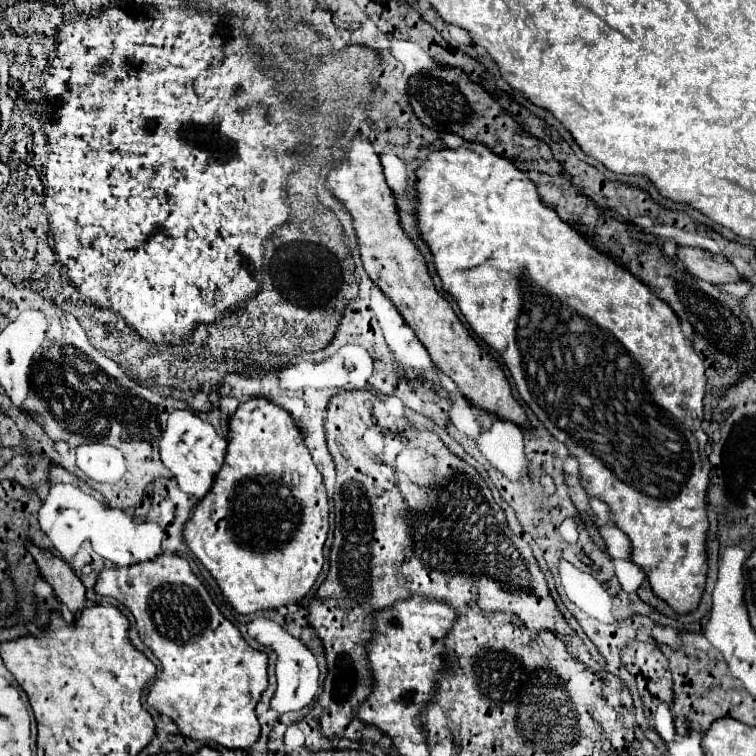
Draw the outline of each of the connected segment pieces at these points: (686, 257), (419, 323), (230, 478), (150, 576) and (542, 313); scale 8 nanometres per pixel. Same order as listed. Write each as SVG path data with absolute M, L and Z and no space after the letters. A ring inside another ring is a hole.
M680 248L678 258L684 264L684 268L694 274L700 280L706 280L710 284L730 284L730 282L744 282L746 278L734 268L734 264L722 256L722 254L712 254L700 248Z
M356 136L354 144L348 148L346 164L334 168L328 174L326 188L330 188L334 196L344 202L346 210L354 218L358 248L366 274L394 302L406 324L414 330L416 338L428 350L434 366L458 386L458 390L470 404L490 412L500 420L518 424L518 428L522 430L530 430L528 416L514 400L510 382L504 376L502 366L494 360L494 356L490 356L482 346L474 342L472 334L458 320L450 302L436 290L424 254L400 226L396 202L392 190L384 180L380 158L366 138Z
M254 398L248 402L242 402L238 406L238 410L234 412L234 416L230 416L230 424L228 424L228 452L226 452L226 460L222 470L218 472L214 486L210 488L210 492L206 494L206 498L202 498L192 514L192 520L186 524L184 528L184 540L190 546L190 550L196 554L196 558L206 566L206 570L214 576L214 580L218 582L222 594L226 596L226 600L232 604L232 608L238 614L254 614L254 612L262 612L262 610L278 610L280 606L288 606L288 604L298 604L314 586L320 570L322 570L322 546L328 534L328 496L326 496L326 488L322 482L322 474L318 472L318 468L314 466L308 448L304 446L302 434L298 424L294 422L292 414L272 402L270 398Z
M164 552L156 560L142 562L138 566L106 568L98 576L96 592L102 596L112 596L132 610L140 640L162 662L162 672L146 698L154 710L170 716L184 736L202 744L216 742L230 750L248 750L254 742L258 742L260 722L254 708L260 700L260 694L268 688L268 654L254 650L244 640L240 630L222 616L208 590L194 576L190 564L184 558Z
M464 144L456 150L446 148L442 152L432 152L428 160L416 170L416 176L418 176L416 192L420 200L420 204L416 206L418 230L430 246L434 266L442 280L442 288L456 298L470 328L488 346L500 352L500 356L504 358L504 364L508 366L514 378L514 384L522 400L532 408L532 412L546 426L546 430L556 440L564 442L570 448L570 452L576 456L576 460L580 462L582 486L594 498L600 498L610 506L616 526L624 534L628 534L632 542L632 548L634 548L632 562L644 568L654 594L666 600L680 614L694 610L700 602L704 582L706 582L704 540L708 530L706 486L710 478L710 462L708 462L708 456L700 450L708 442L708 436L702 430L702 418L704 418L702 398L704 398L706 376L704 376L704 364L700 356L684 340L678 316L674 314L674 310L670 310L670 306L666 306L664 300L660 300L650 290L650 286L640 282L636 276L630 274L630 270L626 270L622 264L616 264L614 260L610 260L606 254L602 254L592 246L578 228L572 228L562 218L558 218L556 210L546 206L538 198L538 190L534 190L534 182L530 182L530 178L526 178L526 174L522 174L522 170L518 170L514 164L506 162L506 158L498 158L498 154L494 154L492 150L486 150L486 146Z

